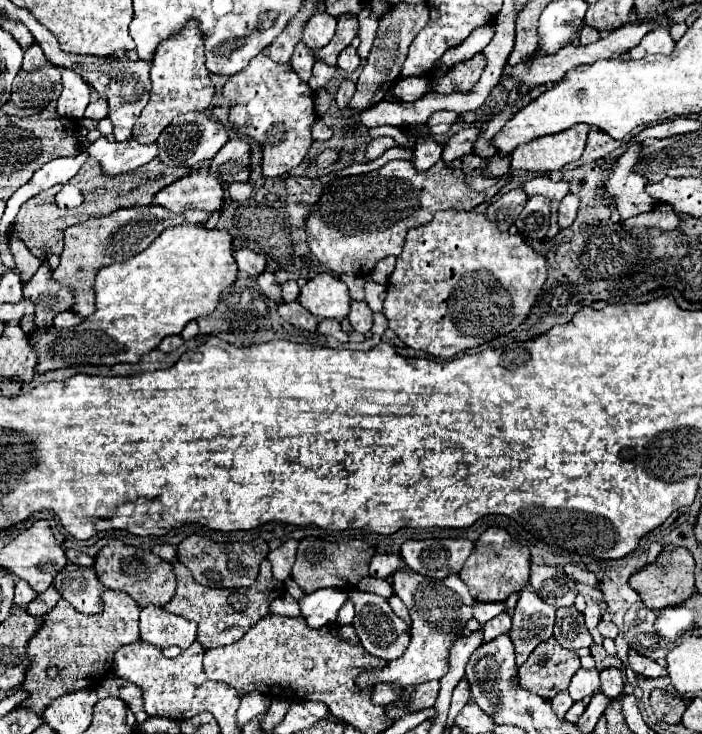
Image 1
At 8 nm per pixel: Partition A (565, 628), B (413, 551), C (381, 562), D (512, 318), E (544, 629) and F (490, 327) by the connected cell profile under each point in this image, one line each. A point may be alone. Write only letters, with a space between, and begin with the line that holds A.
A
B
C
D F
E

